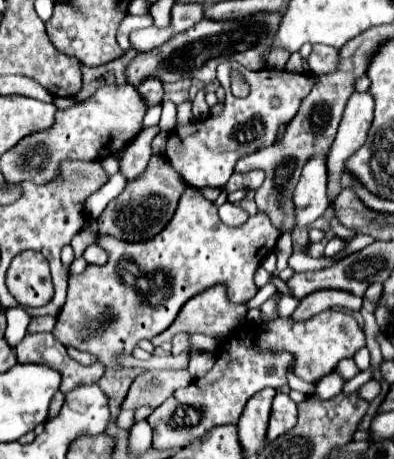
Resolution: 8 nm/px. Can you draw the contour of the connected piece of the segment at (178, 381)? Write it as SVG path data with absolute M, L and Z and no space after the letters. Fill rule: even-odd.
M186 369L172 371L146 371L132 383L122 409L138 409L142 405L158 407L164 399L172 395L172 391L186 387L192 383L192 375Z

